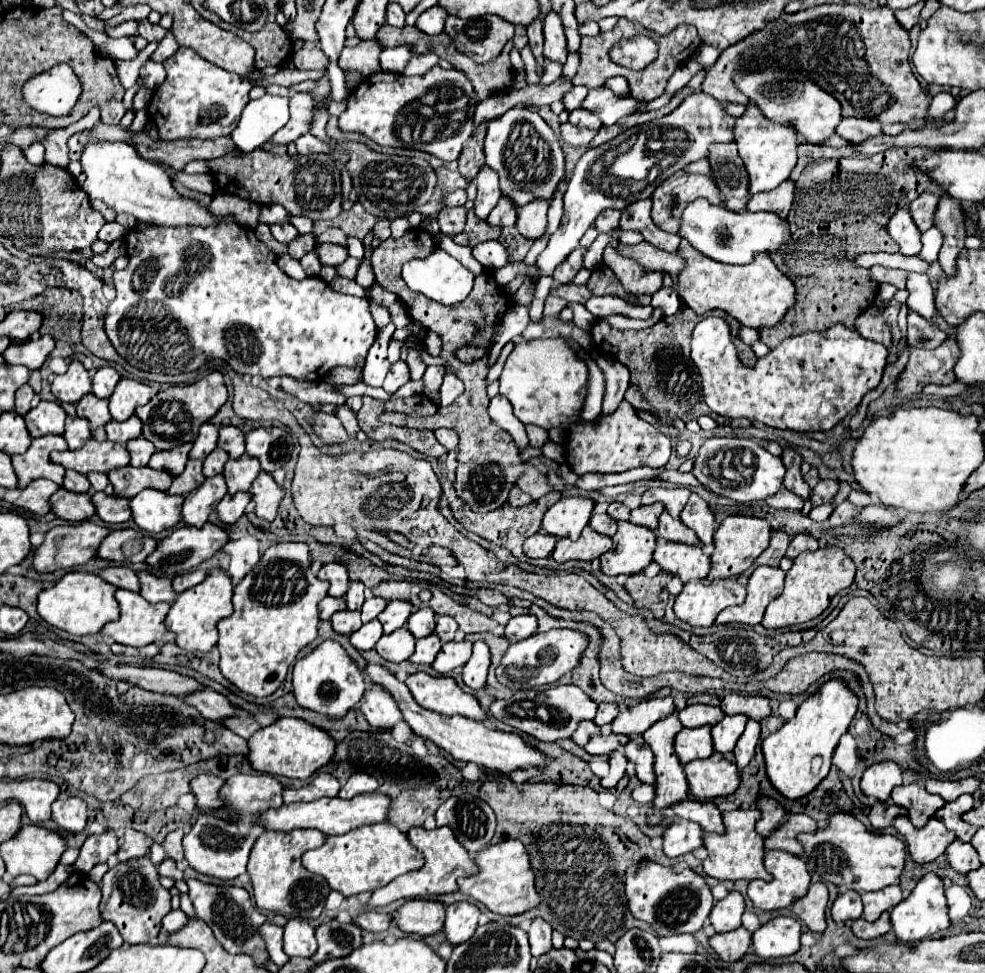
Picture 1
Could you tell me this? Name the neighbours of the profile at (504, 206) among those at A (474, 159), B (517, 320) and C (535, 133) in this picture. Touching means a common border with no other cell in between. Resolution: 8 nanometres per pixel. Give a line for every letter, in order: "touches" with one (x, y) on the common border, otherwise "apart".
A: apart
B: apart
C: touches (511, 199)

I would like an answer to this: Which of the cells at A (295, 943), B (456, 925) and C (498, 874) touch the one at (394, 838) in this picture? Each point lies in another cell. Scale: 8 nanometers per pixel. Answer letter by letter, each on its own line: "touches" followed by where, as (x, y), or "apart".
A: apart
B: apart
C: apart

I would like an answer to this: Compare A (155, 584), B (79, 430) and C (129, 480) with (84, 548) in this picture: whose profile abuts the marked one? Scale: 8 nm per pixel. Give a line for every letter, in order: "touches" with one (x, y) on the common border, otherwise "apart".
A: apart
B: apart
C: apart

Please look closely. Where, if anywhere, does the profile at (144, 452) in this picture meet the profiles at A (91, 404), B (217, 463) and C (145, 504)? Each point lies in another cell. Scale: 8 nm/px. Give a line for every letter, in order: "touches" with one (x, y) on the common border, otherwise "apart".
A: apart
B: apart
C: apart

